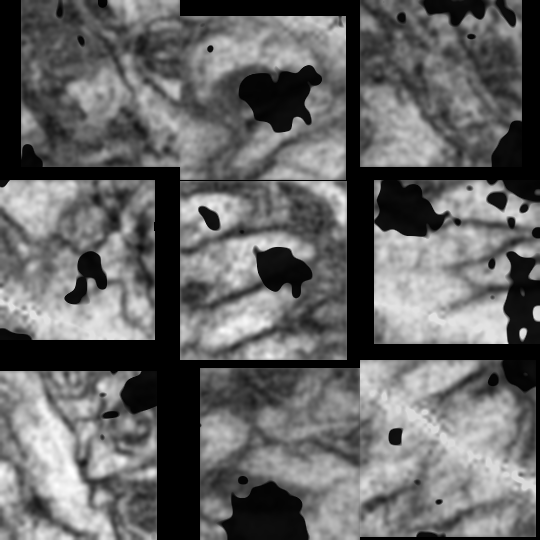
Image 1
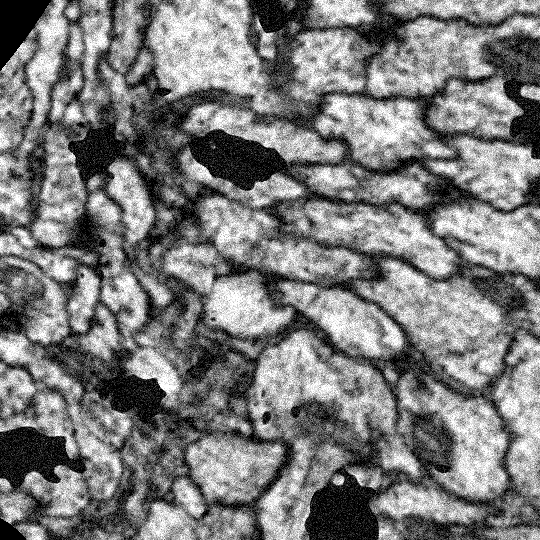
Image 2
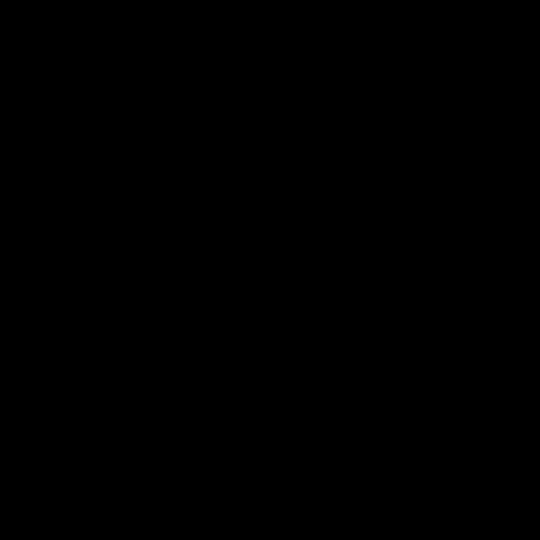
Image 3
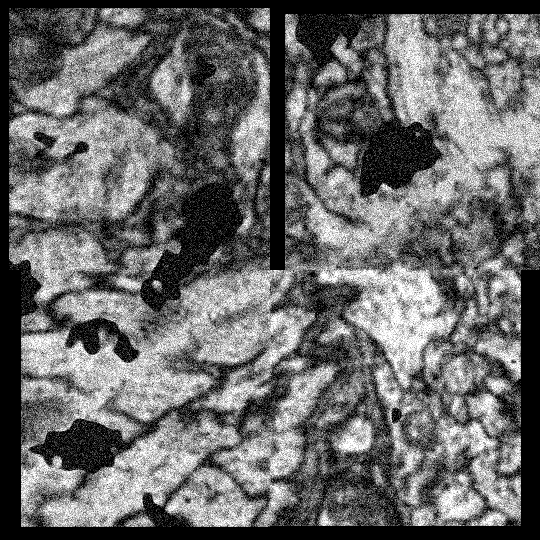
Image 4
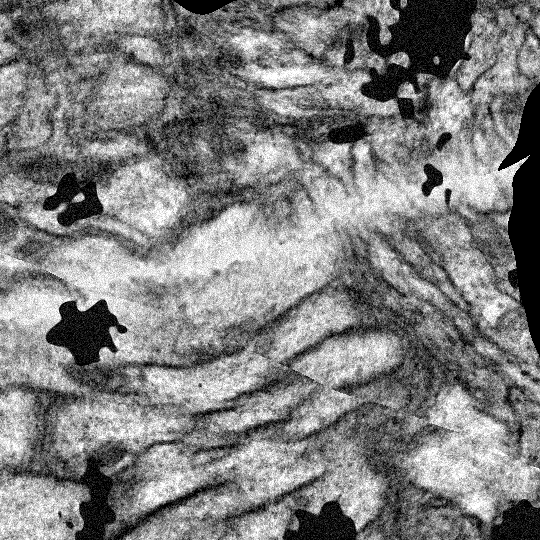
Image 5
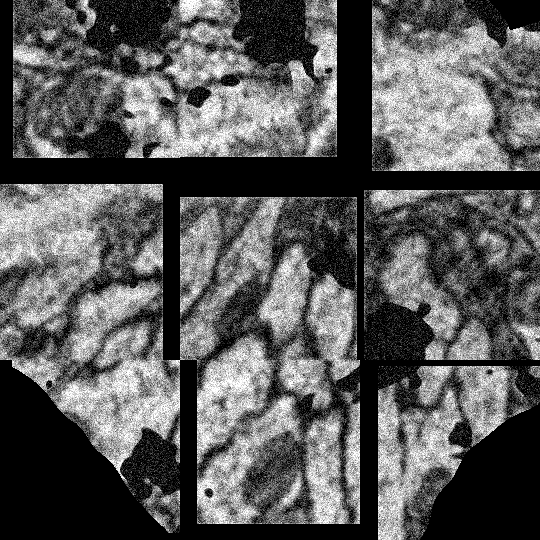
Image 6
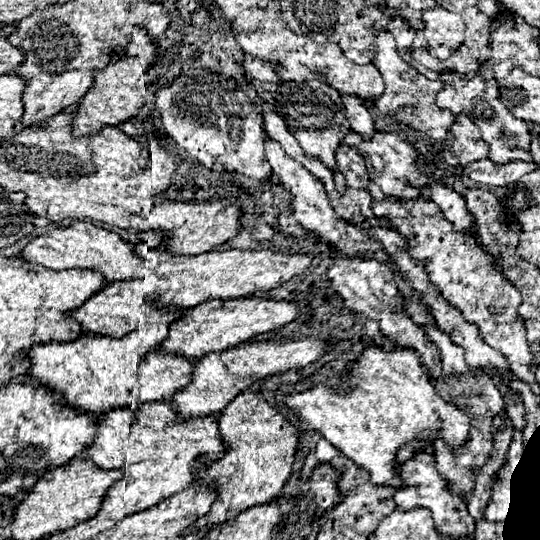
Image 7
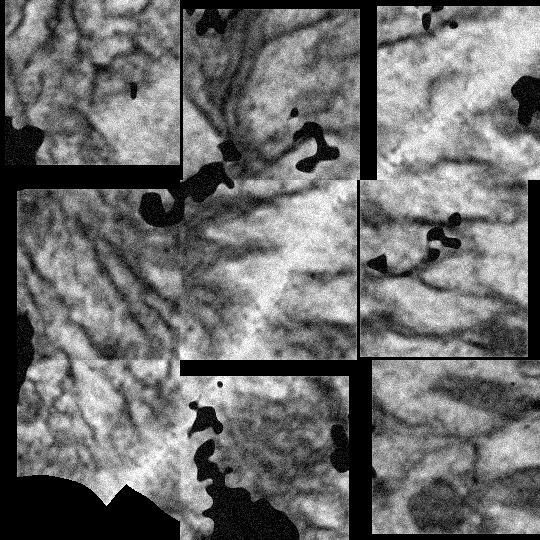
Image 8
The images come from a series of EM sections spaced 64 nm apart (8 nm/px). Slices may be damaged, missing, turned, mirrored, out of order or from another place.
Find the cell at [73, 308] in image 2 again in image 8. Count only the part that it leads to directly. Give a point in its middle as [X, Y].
[142, 416]

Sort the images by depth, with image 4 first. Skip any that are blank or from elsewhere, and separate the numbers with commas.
4, 6, 1, 8, 7, 5, 2

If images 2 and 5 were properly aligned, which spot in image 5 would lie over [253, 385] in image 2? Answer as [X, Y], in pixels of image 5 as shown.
[183, 173]

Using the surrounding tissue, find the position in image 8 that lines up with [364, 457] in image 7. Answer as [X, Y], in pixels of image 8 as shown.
[164, 64]

